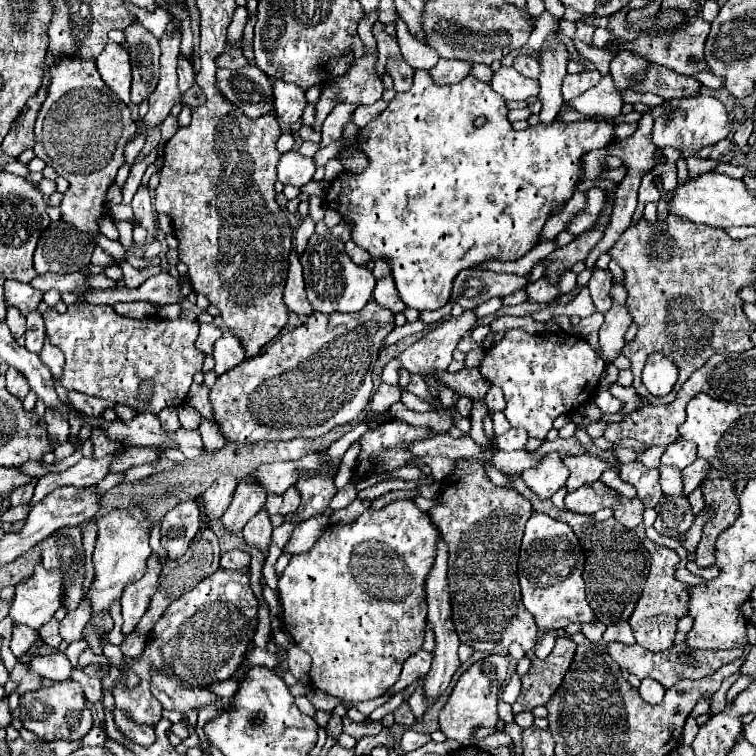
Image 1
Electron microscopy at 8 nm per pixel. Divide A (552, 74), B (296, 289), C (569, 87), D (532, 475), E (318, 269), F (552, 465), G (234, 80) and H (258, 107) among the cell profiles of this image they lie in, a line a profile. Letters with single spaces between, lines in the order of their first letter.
A
B
C
D F
E
G H

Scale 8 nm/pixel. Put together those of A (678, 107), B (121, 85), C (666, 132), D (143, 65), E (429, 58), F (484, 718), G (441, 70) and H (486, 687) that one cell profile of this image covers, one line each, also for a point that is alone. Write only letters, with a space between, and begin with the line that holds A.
A C
B
D
E
F H
G

